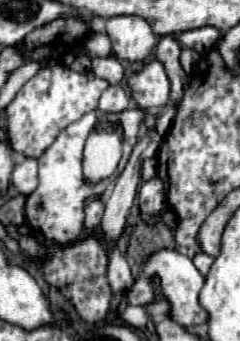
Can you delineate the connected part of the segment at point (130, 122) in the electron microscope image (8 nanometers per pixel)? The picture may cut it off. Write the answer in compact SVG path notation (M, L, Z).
M128 108L120 114L120 126L124 130L124 154L122 154L122 160L120 160L114 176L118 176L122 172L122 168L126 166L126 160L128 160L128 156L138 140L138 132L140 132L142 122L144 122L144 112L140 108Z

